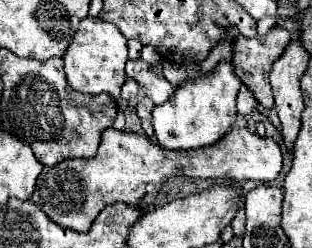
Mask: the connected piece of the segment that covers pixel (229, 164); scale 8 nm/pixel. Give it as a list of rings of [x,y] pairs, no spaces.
[[[232,128],[220,142],[196,150],[166,150],[150,138],[134,132],[104,130],[98,154],[94,158],[70,158],[58,166],[44,168],[36,182],[32,200],[44,214],[62,228],[86,232],[106,204],[124,202],[146,210],[160,184],[168,176],[186,174],[192,178],[234,178],[254,182],[274,182],[282,170],[282,146],[274,138],[262,138],[248,128]]]

